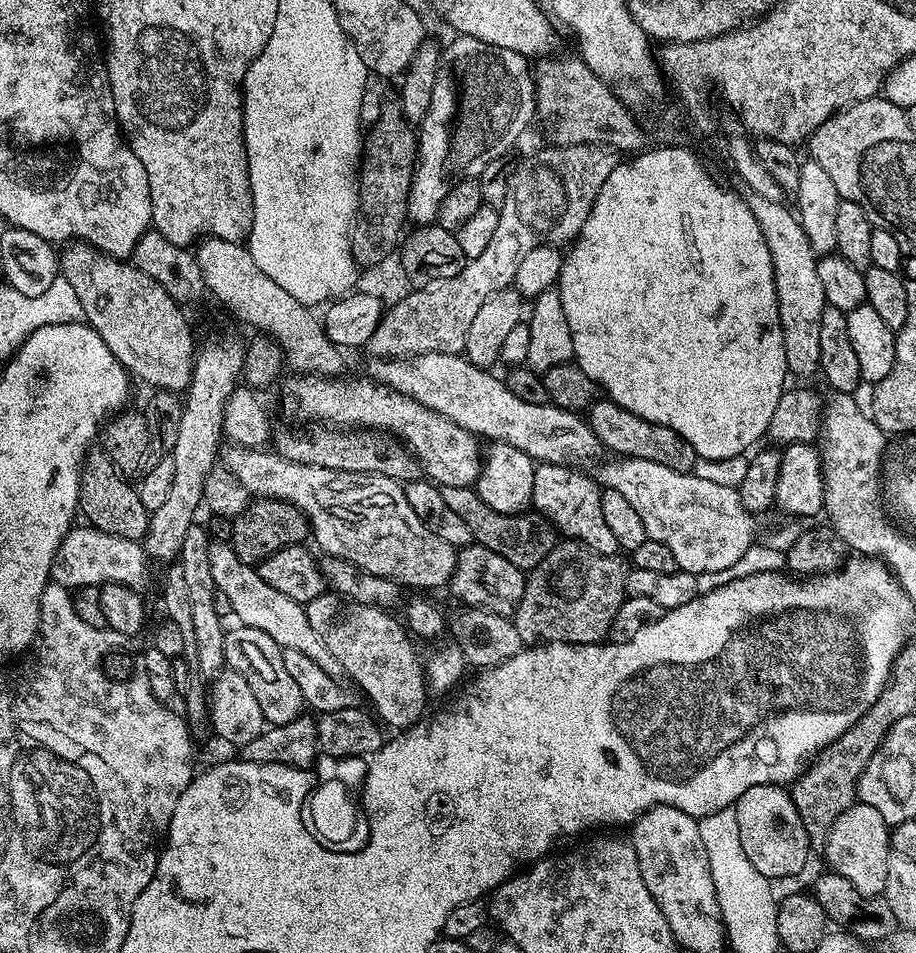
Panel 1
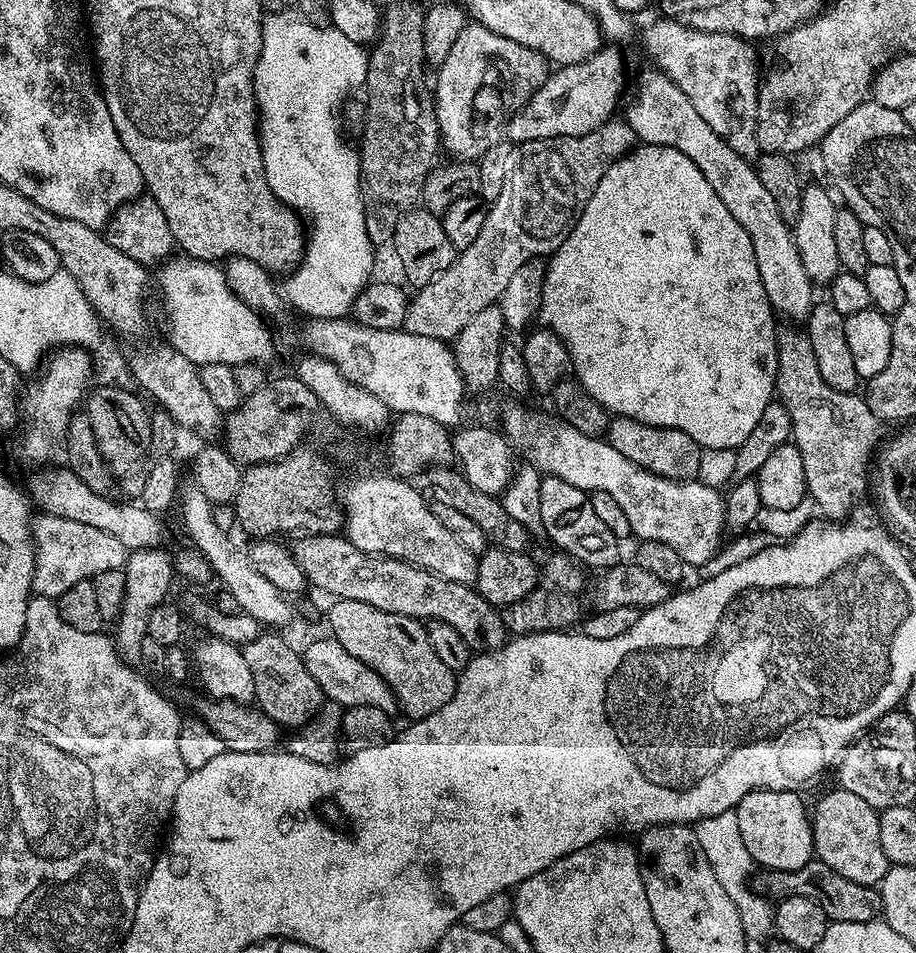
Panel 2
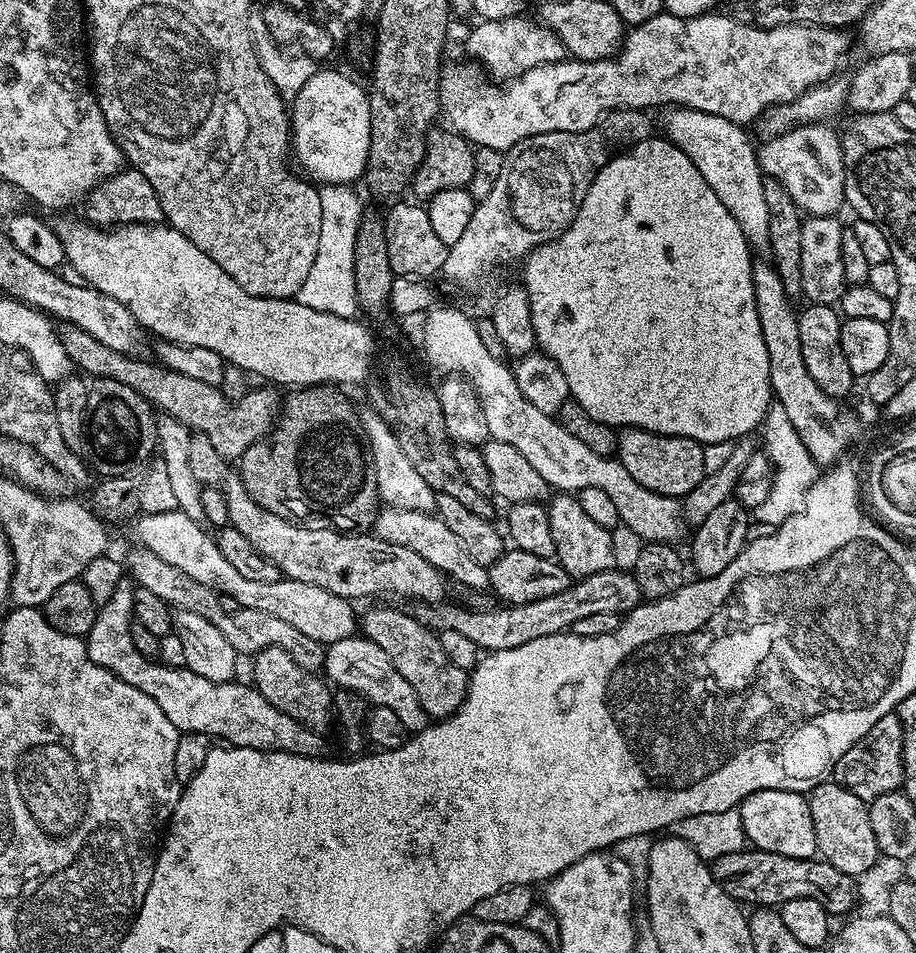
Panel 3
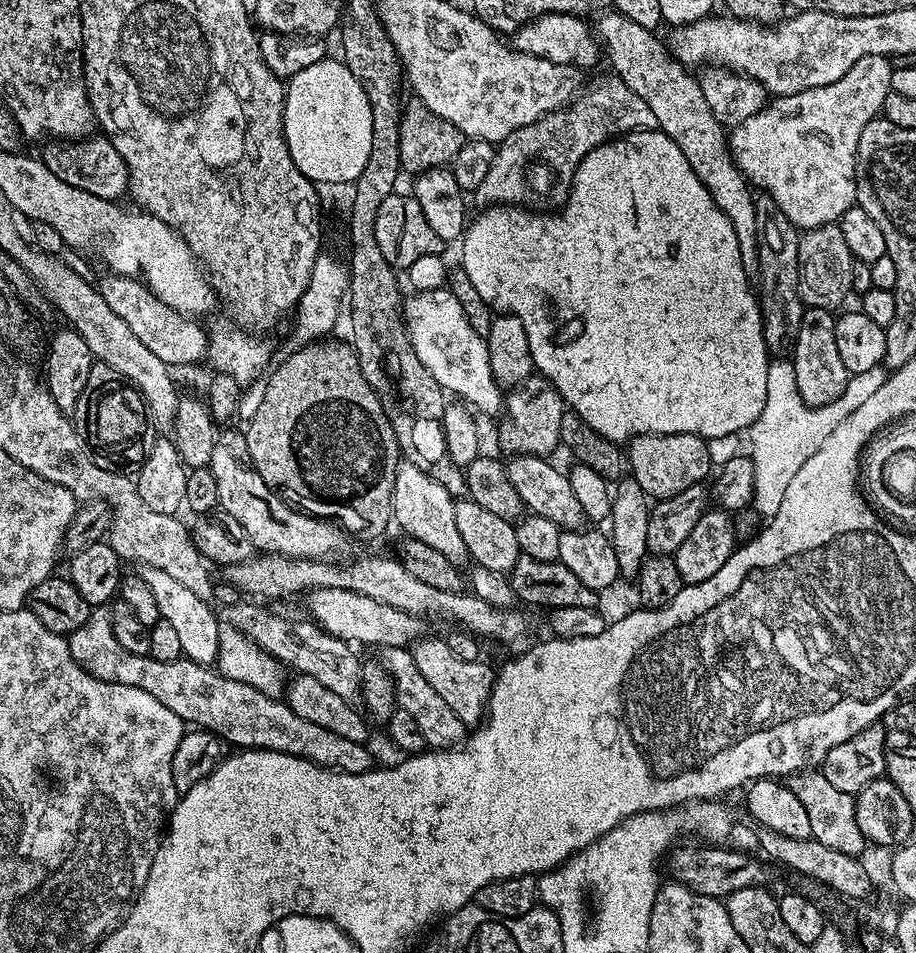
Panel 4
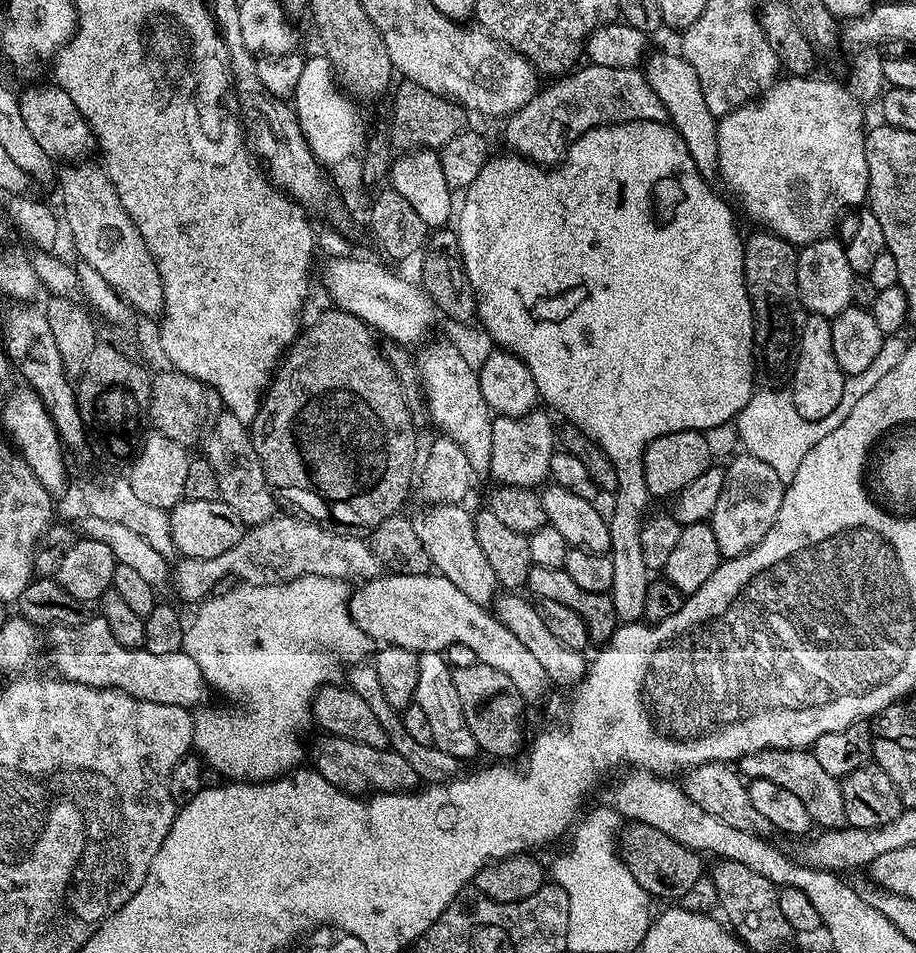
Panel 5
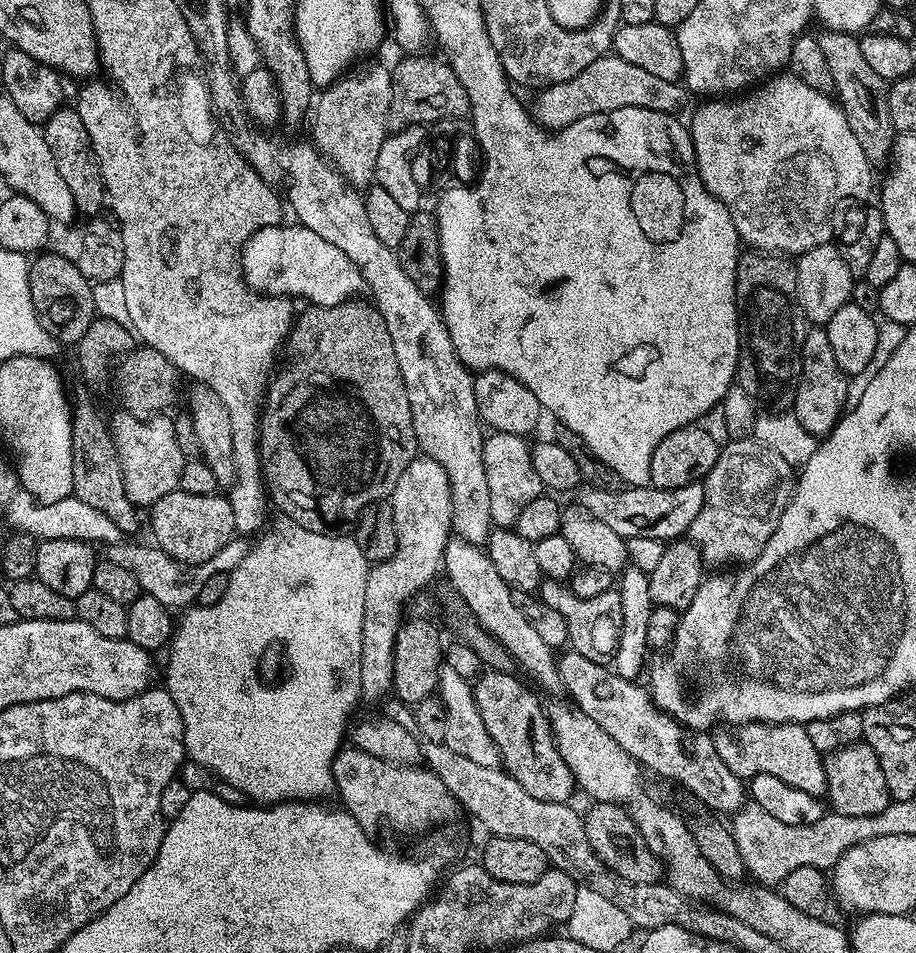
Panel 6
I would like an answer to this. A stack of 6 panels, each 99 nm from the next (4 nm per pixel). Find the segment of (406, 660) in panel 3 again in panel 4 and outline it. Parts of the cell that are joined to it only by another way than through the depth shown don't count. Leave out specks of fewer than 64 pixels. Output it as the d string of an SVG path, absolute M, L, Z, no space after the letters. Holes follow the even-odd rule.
M420 638L411 645L410 651L418 670L422 670L422 678L434 686L438 698L458 714L458 718L465 726L476 726L485 719L488 711L488 699L492 693L494 668L484 664L483 659L474 662L462 662L462 658L454 658L447 639L424 640Z

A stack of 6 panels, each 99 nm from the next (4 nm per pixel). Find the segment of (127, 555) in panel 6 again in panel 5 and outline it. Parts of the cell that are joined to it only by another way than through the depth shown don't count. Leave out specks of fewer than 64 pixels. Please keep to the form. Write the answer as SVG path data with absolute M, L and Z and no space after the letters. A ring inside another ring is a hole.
M277 514L271 520L249 527L242 539L234 542L226 554L218 554L218 558L195 560L185 556L177 559L177 564L173 563L170 568L170 588L180 600L200 602L209 595L214 582L227 576L246 584L283 584L300 576L375 578L381 575L378 558L374 558L363 539L339 536L336 532L327 532L323 523L291 515Z

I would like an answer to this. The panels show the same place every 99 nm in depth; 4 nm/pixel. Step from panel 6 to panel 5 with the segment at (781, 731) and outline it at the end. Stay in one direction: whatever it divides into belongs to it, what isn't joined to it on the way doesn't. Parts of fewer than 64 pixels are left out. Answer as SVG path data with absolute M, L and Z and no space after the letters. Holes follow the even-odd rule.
M767 748L761 752L752 752L749 756L740 757L738 771L741 777L748 780L775 782L777 786L791 790L805 804L806 810L810 810L810 818L817 829L843 828L848 824L846 806L842 802L840 780L822 770L822 765L818 762L818 758L814 758L811 750Z

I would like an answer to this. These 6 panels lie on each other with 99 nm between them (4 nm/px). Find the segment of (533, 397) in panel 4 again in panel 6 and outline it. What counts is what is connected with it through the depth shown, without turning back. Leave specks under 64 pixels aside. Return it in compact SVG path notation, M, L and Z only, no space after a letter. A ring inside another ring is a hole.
M506 432L485 435L482 462L486 466L486 483L490 489L490 518L497 528L511 528L518 514L534 498L545 495L542 478L534 470L532 444L525 437Z

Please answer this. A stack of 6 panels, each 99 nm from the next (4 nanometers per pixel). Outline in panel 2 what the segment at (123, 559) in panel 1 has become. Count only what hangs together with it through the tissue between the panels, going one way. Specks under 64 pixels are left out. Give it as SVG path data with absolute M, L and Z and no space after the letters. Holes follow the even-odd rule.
M40 514L33 519L32 543L36 545L36 565L34 566L34 578L32 579L32 591L37 596L51 596L58 598L74 586L74 582L91 580L92 577L102 574L102 570L121 570L128 563L129 549L106 534L106 530L98 530L98 526L86 526L83 522L70 522L70 518L58 518L47 514Z

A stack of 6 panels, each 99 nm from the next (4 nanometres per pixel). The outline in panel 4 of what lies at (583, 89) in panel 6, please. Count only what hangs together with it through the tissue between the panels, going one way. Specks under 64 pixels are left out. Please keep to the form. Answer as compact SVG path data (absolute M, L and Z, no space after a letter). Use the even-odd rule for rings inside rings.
M619 78L604 80L596 84L592 89L581 91L576 99L566 108L559 108L557 112L547 112L542 118L530 122L530 126L516 128L514 134L510 134L500 141L496 148L496 157L490 166L490 174L482 181L474 193L474 199L480 206L495 206L497 204L511 204L513 206L527 206L532 210L556 210L563 205L568 198L568 191L572 188L572 179L576 168L598 146L614 140L618 136L624 136L627 132L651 132L658 129L658 118L654 118L650 106L626 81Z

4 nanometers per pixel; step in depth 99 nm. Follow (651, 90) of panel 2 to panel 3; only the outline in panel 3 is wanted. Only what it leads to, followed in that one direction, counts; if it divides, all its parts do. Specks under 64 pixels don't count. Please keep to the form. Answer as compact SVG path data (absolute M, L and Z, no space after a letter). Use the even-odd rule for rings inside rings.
M672 106L664 116L663 135L677 144L698 166L702 178L718 194L722 206L730 210L734 222L748 239L749 247L757 253L768 252L770 242L770 212L766 210L766 190L762 190L764 173L760 170L760 157L757 145L747 136L739 124L730 122L718 114L706 114L693 108Z

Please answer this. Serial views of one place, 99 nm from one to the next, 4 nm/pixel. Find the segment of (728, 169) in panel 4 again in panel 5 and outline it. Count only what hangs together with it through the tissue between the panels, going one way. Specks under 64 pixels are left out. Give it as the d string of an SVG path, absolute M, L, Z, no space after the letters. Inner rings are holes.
M675 51L654 52L647 57L643 65L644 77L650 82L654 94L658 94L672 127L680 135L682 142L686 142L686 150L690 150L690 158L694 158L694 166L698 166L705 180L715 181L720 171L716 129L718 120L712 115L710 106L706 106L706 98L698 82L698 74L694 74L694 66L690 66L690 62L686 62L683 56Z

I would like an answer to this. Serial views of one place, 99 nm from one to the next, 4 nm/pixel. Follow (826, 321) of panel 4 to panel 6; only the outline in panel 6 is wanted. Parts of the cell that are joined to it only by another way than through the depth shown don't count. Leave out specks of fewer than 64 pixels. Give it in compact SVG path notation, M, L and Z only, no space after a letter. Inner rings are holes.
M809 327L806 342L802 342L802 374L798 382L798 394L794 415L811 436L823 438L834 430L848 408L849 377L834 362L834 349L830 347L827 327Z

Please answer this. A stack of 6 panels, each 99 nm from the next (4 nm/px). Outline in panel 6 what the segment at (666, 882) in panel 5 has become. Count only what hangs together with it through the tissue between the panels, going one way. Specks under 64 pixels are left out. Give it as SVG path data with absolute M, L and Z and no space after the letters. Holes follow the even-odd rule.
M619 804L591 805L589 812L583 813L586 842L590 842L590 850L618 878L626 878L626 882L635 884L659 884L665 875L665 867L659 855L646 844L646 838L639 832L638 826L632 820L629 809Z

